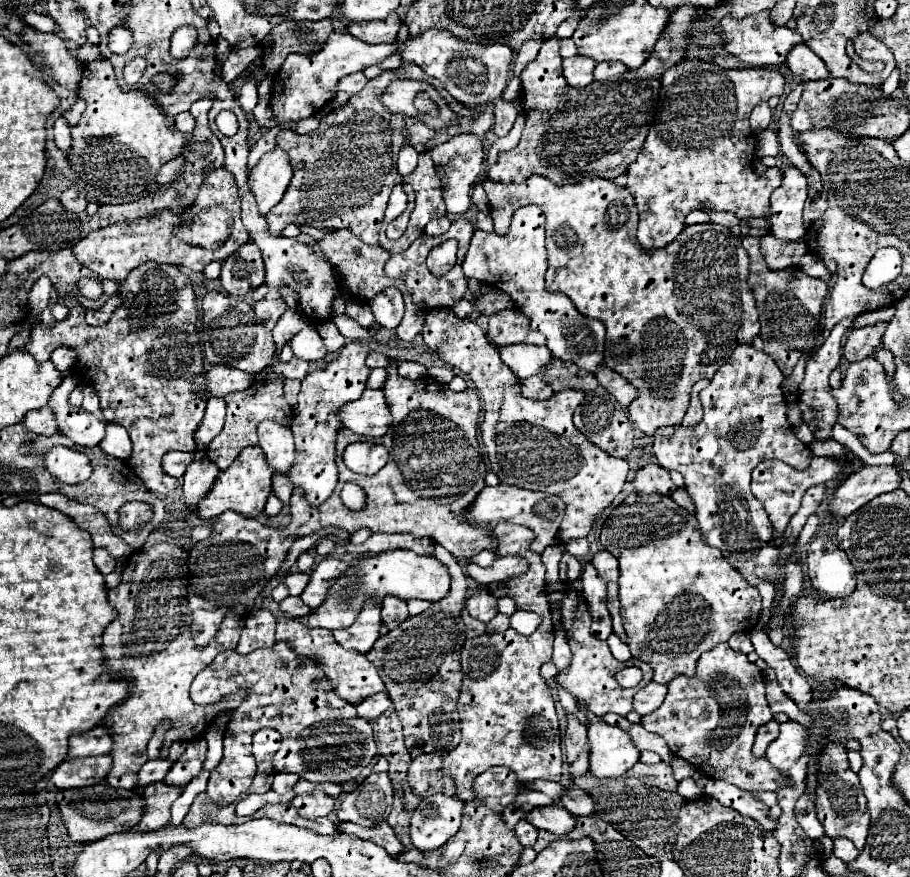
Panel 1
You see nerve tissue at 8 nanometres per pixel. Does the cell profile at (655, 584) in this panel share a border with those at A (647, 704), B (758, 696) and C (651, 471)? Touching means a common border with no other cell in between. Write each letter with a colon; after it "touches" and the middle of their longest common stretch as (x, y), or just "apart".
A: touches (658, 682)
B: touches (707, 650)
C: touches (652, 493)

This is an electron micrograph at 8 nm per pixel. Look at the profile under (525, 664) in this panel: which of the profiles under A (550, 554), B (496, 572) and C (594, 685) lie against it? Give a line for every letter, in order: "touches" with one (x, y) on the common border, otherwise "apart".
A: touches (545, 575)
B: touches (519, 573)
C: touches (548, 599)

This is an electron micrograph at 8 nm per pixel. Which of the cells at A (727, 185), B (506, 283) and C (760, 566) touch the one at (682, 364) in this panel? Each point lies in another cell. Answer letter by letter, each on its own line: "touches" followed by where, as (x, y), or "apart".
A: touches (638, 222)
B: touches (546, 272)
C: touches (729, 357)

